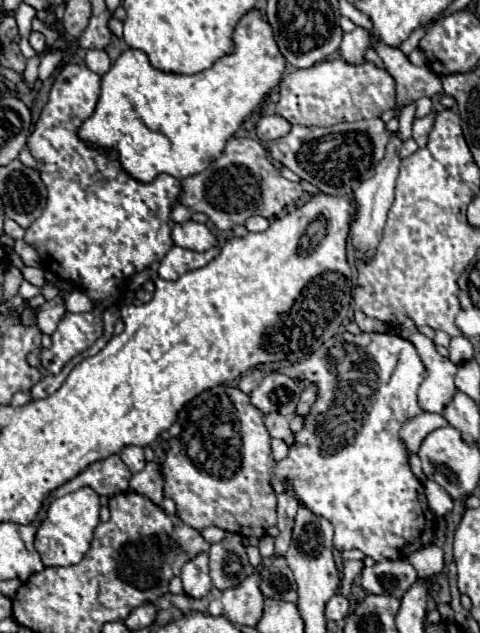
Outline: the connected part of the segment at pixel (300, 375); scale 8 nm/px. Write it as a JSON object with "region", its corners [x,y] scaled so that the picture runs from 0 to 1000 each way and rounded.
{"region":[[[706,524],[673,540],[648,562],[619,575],[585,578],[581,588],[602,597],[652,603],[660,610],[660,632],[635,657],[631,679],[615,686],[598,724],[569,739],[565,768],[573,780],[606,768],[623,796],[681,818],[698,834],[694,863],[706,872],[744,866],[781,888],[798,888],[848,882],[865,869],[902,859],[906,812],[890,799],[881,765],[852,739],[852,714],[831,692],[840,667],[881,654],[869,635],[869,616],[890,588],[865,547],[827,528],[752,524],[740,531],[731,524]]]}

